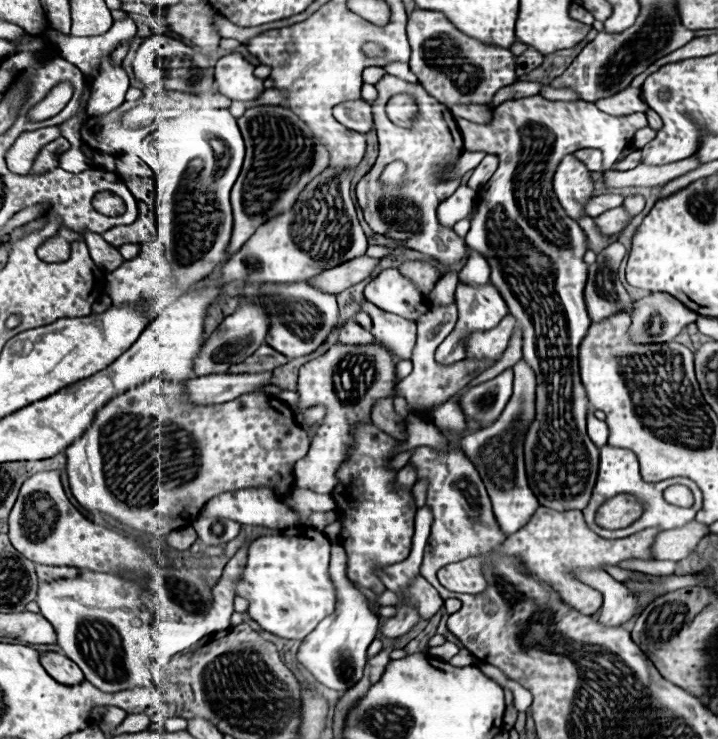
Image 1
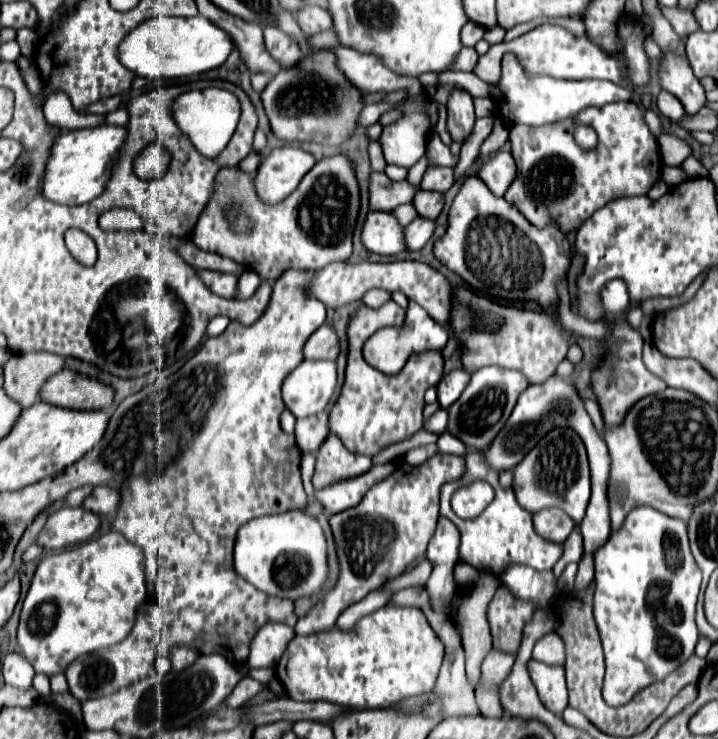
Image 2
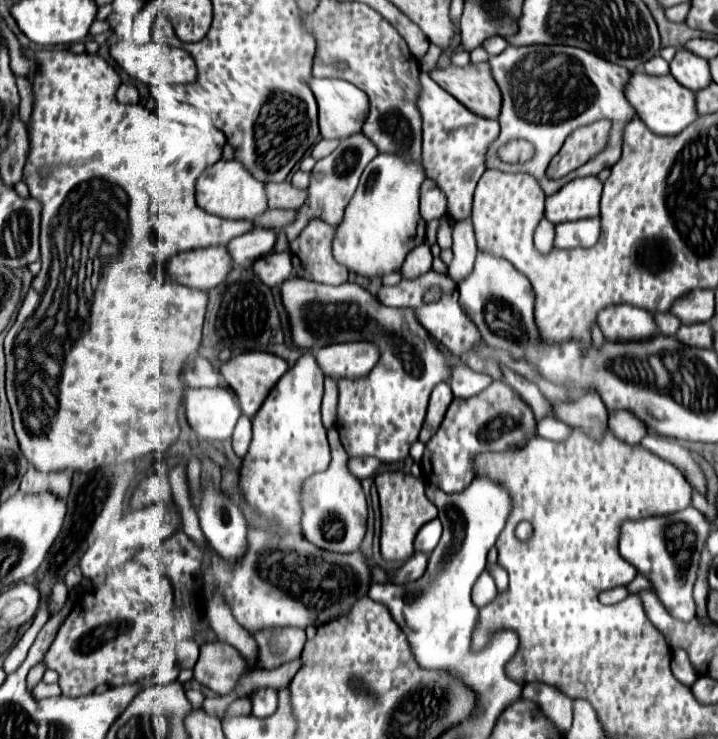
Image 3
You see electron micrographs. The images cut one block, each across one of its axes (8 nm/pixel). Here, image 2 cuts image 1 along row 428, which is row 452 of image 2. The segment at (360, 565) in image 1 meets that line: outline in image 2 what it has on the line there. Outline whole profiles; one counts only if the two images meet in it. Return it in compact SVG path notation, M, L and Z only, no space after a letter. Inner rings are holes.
M388 300L384 306L376 310L360 306L346 326L348 334L346 378L342 392L328 414L328 420L330 432L336 434L350 452L374 458L382 448L416 434L422 428L424 394L428 388L434 388L444 376L444 368L440 368L442 356L428 356L428 350L412 354L404 368L394 376L388 376L372 368L362 358L362 342L366 342L376 330L384 326L400 326L404 320L405 311L394 300Z

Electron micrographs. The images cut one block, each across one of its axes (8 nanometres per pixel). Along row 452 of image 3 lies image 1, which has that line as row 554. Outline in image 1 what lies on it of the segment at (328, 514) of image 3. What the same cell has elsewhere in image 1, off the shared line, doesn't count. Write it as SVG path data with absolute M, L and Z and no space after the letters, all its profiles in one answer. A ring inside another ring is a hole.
M332 544L332 558L330 558L330 568L328 574L336 586L336 610L326 616L300 644L298 648L298 662L326 688L346 692L352 688L362 678L362 668L366 664L366 650L370 642L376 636L378 630L378 616L370 610L368 598L348 580L346 574L348 566L348 556L340 544Z

